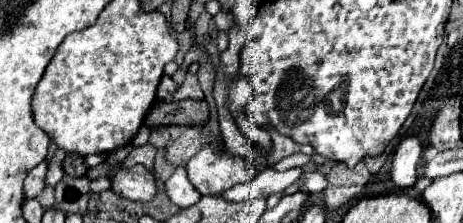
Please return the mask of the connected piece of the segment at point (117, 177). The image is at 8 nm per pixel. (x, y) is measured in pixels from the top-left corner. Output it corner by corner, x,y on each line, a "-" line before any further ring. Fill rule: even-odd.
133,165
131,169
119,167
111,177
111,189
131,201
151,201
157,195
155,179
143,165

